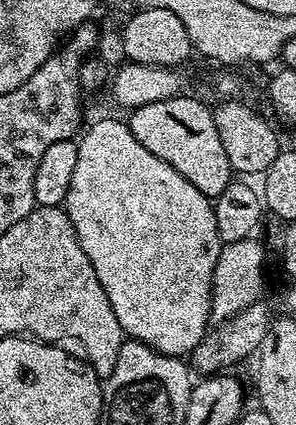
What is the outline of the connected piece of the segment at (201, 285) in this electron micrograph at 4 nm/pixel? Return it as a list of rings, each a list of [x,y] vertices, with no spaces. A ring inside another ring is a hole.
[[[103,118],[89,126],[78,139],[77,168],[65,203],[77,240],[97,272],[109,304],[113,304],[113,316],[117,316],[124,335],[174,358],[190,355],[209,333],[211,322],[213,268],[217,268],[221,249],[212,199],[197,192],[165,160],[157,160],[133,136],[126,121]]]

